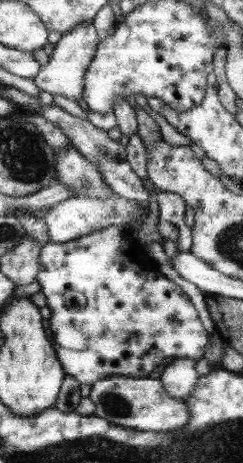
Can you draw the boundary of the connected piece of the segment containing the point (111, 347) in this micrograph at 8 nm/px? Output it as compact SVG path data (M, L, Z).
M112 225L110 228L101 229L92 233L89 237L82 237L71 242L59 244L49 241L41 247L37 281L42 287L42 293L47 297L47 306L51 309L49 321L50 333L54 335L54 348L57 348L58 360L61 361L65 372L68 372L70 377L80 382L81 385L88 384L92 386L94 383L115 376L146 378L152 371L164 363L183 358L201 360L204 357L204 347L208 343L208 330L204 327L195 305L177 283L170 281L160 271L158 263L146 255L146 245L140 245L138 241L130 240L130 233L130 228L127 229L119 225Z

